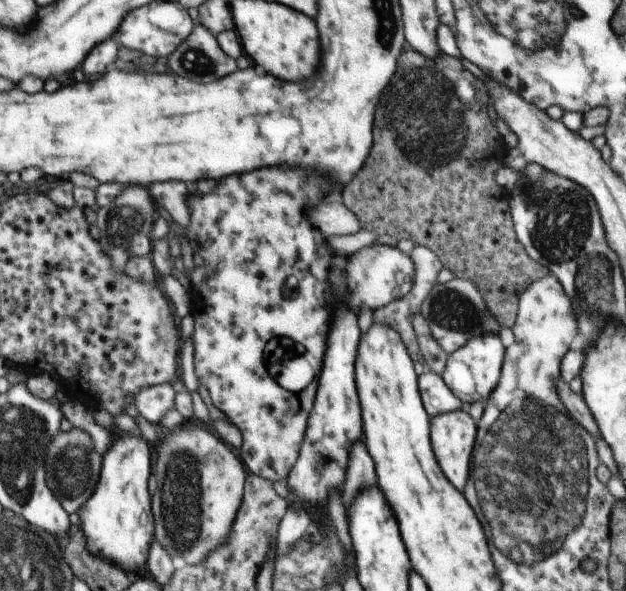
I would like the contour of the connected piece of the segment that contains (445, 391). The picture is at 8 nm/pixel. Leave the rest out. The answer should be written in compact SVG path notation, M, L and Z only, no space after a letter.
M425 370L418 377L418 386L424 408L430 417L467 408L465 403L452 394L439 374Z

